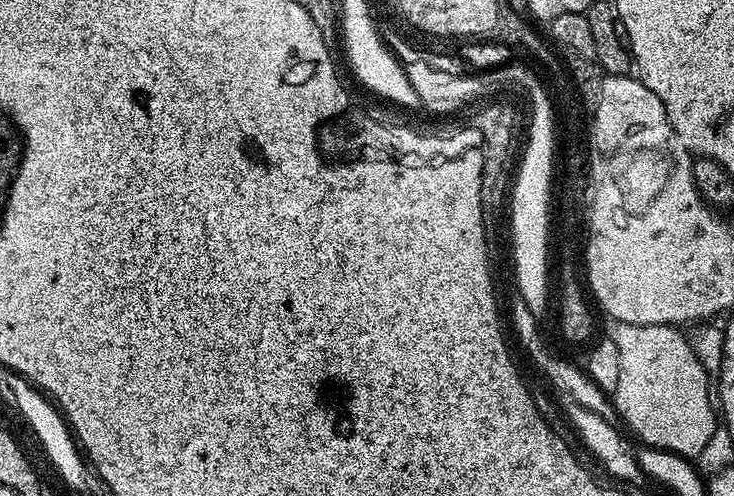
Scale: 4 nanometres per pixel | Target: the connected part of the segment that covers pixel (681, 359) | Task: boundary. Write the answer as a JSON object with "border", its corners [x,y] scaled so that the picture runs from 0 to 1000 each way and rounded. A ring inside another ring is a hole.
{"border":[[[839,653],[835,659],[835,669],[831,669],[831,683],[837,690],[837,698],[842,698],[843,716],[843,752],[842,778],[837,792],[837,821],[846,849],[851,847],[856,853],[854,869],[868,879],[884,903],[905,905],[910,911],[918,911],[933,923],[948,923],[952,913],[960,905],[969,879],[978,861],[978,831],[973,821],[973,798],[965,792],[965,766],[967,752],[958,742],[956,730],[948,718],[944,696],[940,692],[939,679],[932,679],[925,659],[914,653],[898,653],[896,657],[864,657],[862,653]]]}

